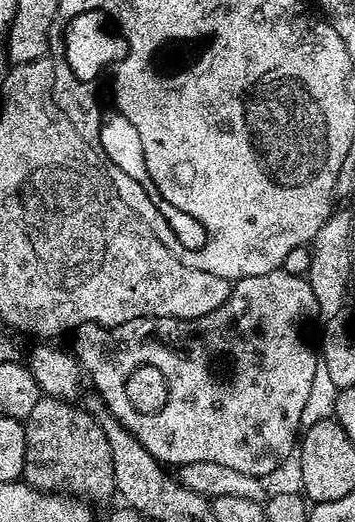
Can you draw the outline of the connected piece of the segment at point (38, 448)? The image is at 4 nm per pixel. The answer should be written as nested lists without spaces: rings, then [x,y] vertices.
[[[41,396],[36,406],[32,409],[32,415],[27,418],[25,423],[25,465],[22,472],[22,479],[27,485],[33,486],[34,489],[38,489],[42,492],[59,492],[63,495],[77,495],[79,498],[93,501],[92,499],[106,499],[110,495],[115,494],[115,471],[112,464],[112,449],[108,444],[108,439],[105,438],[103,428],[91,414],[89,410],[86,410],[83,406],[76,407],[74,403],[68,402],[63,398]]]

